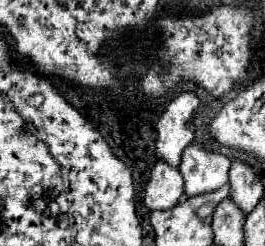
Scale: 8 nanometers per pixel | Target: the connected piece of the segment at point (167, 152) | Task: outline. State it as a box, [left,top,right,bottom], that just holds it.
[156,92,200,166]

